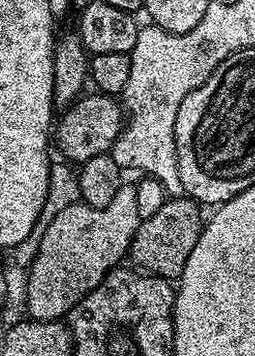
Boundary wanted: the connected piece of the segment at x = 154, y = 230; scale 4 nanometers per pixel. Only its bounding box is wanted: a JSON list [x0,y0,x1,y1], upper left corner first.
[130,197,206,279]

